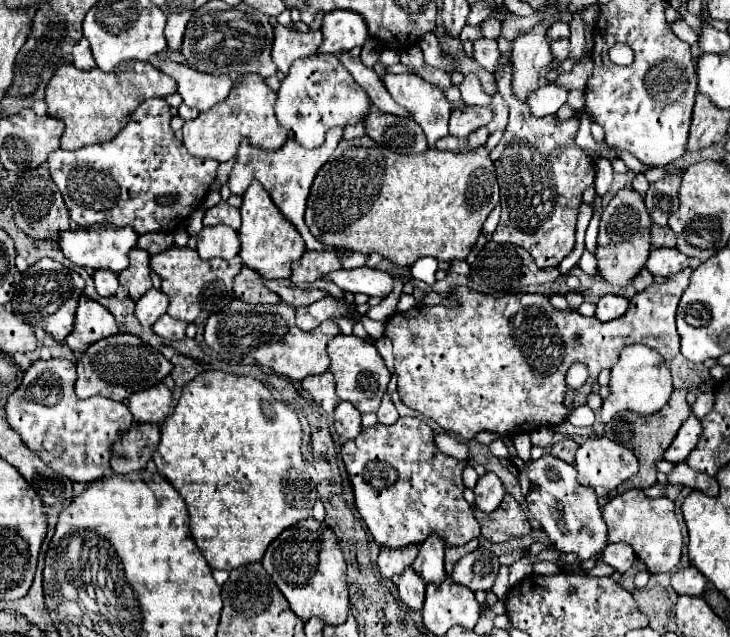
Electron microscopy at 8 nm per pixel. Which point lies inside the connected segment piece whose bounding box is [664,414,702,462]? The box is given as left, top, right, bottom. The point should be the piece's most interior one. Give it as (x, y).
(687, 438)

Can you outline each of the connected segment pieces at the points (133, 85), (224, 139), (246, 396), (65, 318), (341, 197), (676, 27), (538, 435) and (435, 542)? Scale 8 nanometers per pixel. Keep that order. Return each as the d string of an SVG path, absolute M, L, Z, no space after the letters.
M128 62L124 70L118 70L114 74L106 74L98 68L78 70L72 64L64 64L54 72L52 80L46 86L46 104L48 114L66 124L62 148L78 150L88 144L110 142L114 136L118 136L118 130L128 124L134 108L138 108L142 100L164 98L174 92L174 80L148 62Z
M244 74L242 82L234 82L230 96L222 104L216 104L214 108L202 112L196 120L190 120L184 124L182 128L184 146L190 152L190 156L200 160L210 158L216 162L232 160L244 138L248 138L250 146L254 148L274 152L282 148L282 144L288 138L286 130L276 120L274 104L276 104L276 92L272 92L264 84L264 78L254 74Z
M210 370L210 372L202 372L198 374L192 382L188 382L182 390L182 396L172 412L172 416L166 418L164 422L164 432L158 444L158 450L154 452L154 462L158 466L158 472L178 490L180 496L184 496L186 508L188 508L188 516L190 516L190 534L196 540L198 548L202 550L206 562L210 564L210 568L216 570L234 570L238 566L244 564L252 564L252 562L260 562L266 548L270 546L270 542L274 538L278 538L278 534L282 534L286 528L292 528L294 524L298 524L298 520L306 520L312 516L312 506L318 500L316 496L316 486L306 470L306 462L300 454L300 442L302 442L302 428L300 428L300 420L296 416L296 412L292 408L288 408L284 402L274 400L274 396L270 394L270 390L256 378L252 376L236 376L236 374L226 374L226 372L218 372L218 370Z
M44 258L34 266L30 266L20 276L12 298L12 308L14 314L20 316L26 324L42 328L44 332L52 334L56 342L64 342L74 328L74 312L82 292L84 292L84 280L76 270L60 262L54 262L50 258Z
M364 134L360 138L342 140L314 178L306 208L306 224L312 236L326 246L360 254L376 252L396 266L410 270L412 264L424 256L432 256L446 264L452 260L466 260L482 232L484 220L499 200L494 164L484 148L466 154L426 150L416 156L380 156L380 146Z
M678 20L676 24L672 24L672 30L674 30L674 34L676 34L680 40L688 42L690 46L692 46L692 44L698 44L698 34L696 34L686 22Z
M542 426L542 428L536 428L530 432L530 438L532 438L532 446L550 446L552 442L552 436L554 436L554 430L548 428L548 426Z
M430 536L420 546L412 568L426 584L442 584L448 578L444 570L444 542L438 536Z

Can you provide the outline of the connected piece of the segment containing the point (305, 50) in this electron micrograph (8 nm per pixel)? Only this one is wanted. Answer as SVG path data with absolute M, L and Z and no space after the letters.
M276 26L274 28L274 44L272 44L272 60L278 66L278 70L282 70L284 74L288 74L290 64L298 58L306 58L316 54L318 46L322 42L322 32L296 32L284 26Z

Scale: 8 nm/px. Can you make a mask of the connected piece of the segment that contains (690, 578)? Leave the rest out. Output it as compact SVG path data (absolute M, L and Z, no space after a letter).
M694 566L676 570L672 576L672 588L676 590L676 594L700 596L704 590L704 584L706 584L706 578Z

